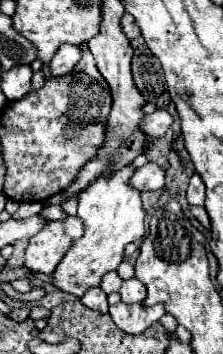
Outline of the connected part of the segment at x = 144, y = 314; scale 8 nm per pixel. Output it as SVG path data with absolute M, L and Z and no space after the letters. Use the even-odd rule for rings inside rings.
M118 303L118 305L110 307L110 315L112 315L114 323L124 333L138 335L144 329L148 329L152 323L156 323L160 319L160 315L164 315L164 307L162 305L154 305L150 309L144 309L142 305Z

